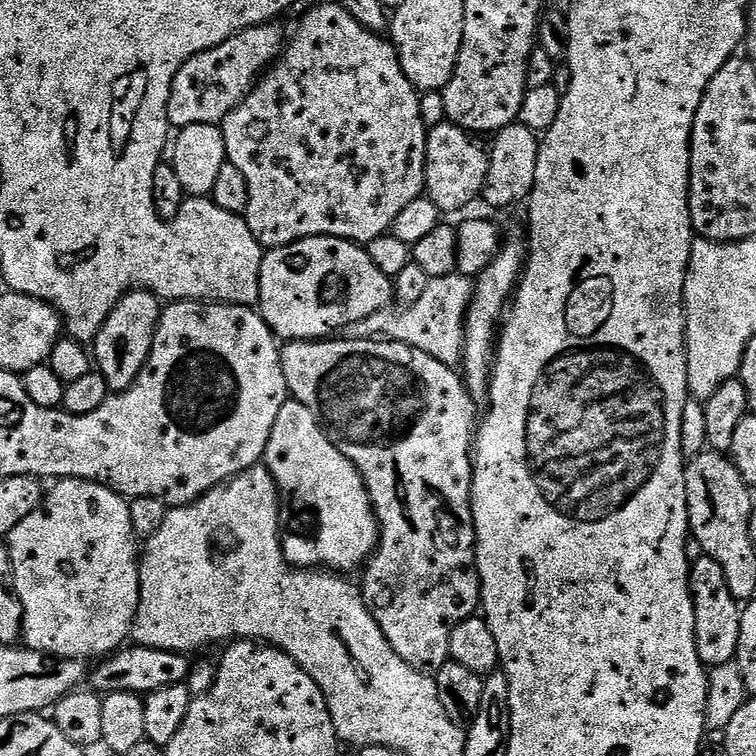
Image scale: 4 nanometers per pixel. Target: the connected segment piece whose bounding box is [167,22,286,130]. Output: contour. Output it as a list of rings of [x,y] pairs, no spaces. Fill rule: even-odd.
[[[269,22],[247,28],[226,42],[185,60],[173,78],[168,98],[169,125],[176,130],[195,124],[219,125],[251,92],[261,73],[279,57],[286,43],[286,32],[278,25]]]

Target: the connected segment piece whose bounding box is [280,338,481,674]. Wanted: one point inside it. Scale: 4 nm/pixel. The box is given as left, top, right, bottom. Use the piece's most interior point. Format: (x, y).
(401, 416)

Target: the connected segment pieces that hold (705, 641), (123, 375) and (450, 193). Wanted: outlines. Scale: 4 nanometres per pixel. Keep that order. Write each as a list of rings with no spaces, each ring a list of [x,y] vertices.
[[[703,554],[691,561],[688,570],[688,589],[694,602],[694,642],[698,650],[698,658],[704,667],[711,670],[735,661],[738,650],[738,630],[740,629],[741,601],[730,594],[730,586],[726,586],[726,574],[722,574],[722,566],[714,562],[714,558]]]
[[[133,290],[120,299],[114,310],[110,310],[106,322],[102,322],[90,345],[90,352],[94,357],[95,371],[106,378],[109,393],[125,392],[131,384],[136,383],[142,366],[146,366],[148,361],[161,311],[160,297],[152,292]]]
[[[445,122],[428,129],[426,138],[426,166],[424,167],[424,190],[430,202],[438,206],[441,214],[460,212],[472,204],[484,191],[488,173],[488,153],[485,145],[473,138],[463,128]]]

